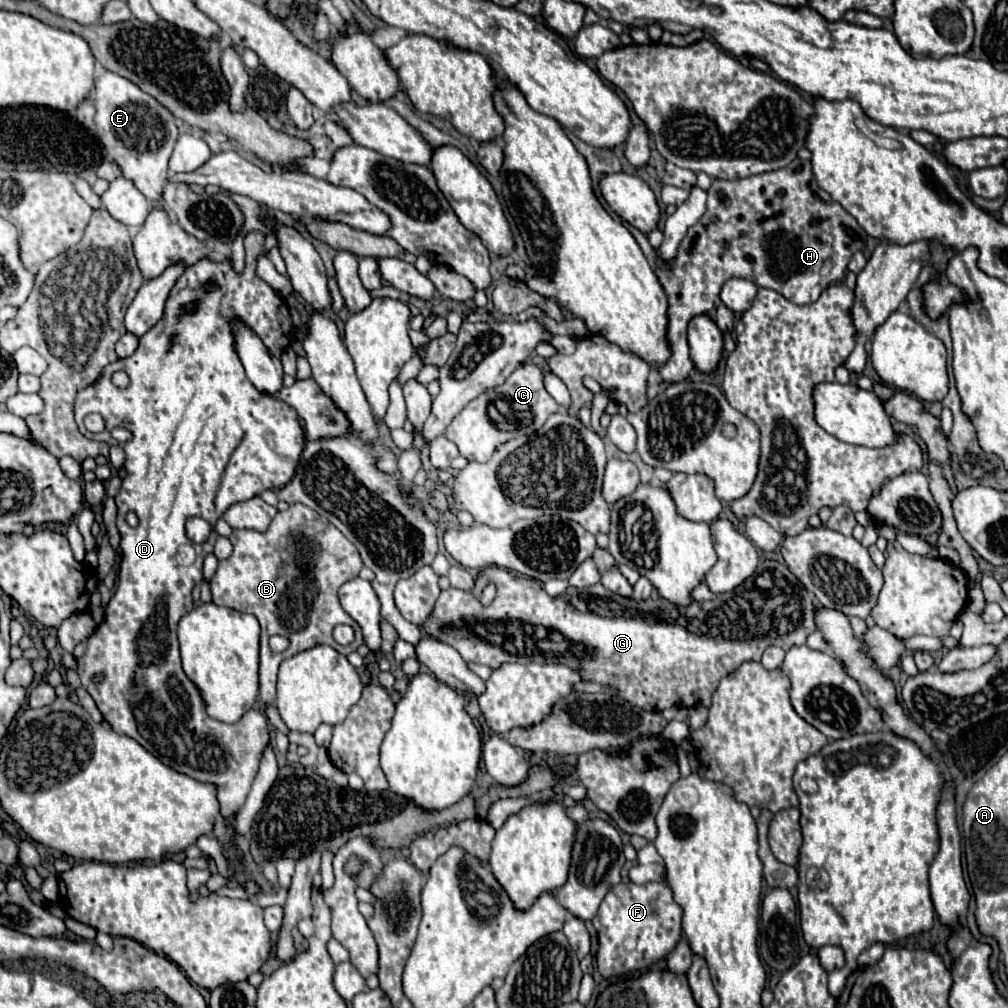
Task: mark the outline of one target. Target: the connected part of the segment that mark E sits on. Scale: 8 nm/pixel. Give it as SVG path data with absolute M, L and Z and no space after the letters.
M106 71L96 79L96 135L104 145L110 159L118 163L122 175L130 179L154 205L162 205L158 197L162 195L164 185L168 183L168 159L174 141L178 139L176 119L172 113L166 113L154 97L142 93L134 83L118 77L116 73Z

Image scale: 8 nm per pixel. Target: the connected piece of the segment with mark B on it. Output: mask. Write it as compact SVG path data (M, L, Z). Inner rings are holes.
M308 521L296 527L292 533L284 535L280 539L282 557L278 555L278 563L268 563L268 531L262 533L260 539L260 531L234 529L234 533L230 535L234 551L228 559L218 563L218 571L210 581L212 601L216 605L252 613L260 621L260 699L266 705L272 705L276 699L276 675L278 665L284 659L316 645L330 645L342 655L348 655L364 643L360 625L340 607L338 601L338 589L346 583L346 579L356 577L362 567L360 555L356 553L352 557L352 551L356 547L336 527L326 523L328 521ZM336 583L340 585L336 587ZM340 623L348 623L356 631L354 643L346 647L338 645L332 639L332 629ZM270 635L288 637L290 647L284 653L272 653L268 647Z

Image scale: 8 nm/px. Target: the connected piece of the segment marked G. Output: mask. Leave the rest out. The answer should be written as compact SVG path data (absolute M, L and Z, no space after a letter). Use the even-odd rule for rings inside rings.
M770 559L762 561L762 563L756 567L754 575L748 577L748 579L746 579L742 585L738 585L736 589L732 589L732 591L728 591L728 593L720 593L720 595L716 595L716 597L710 599L710 601L702 601L702 603L696 603L696 601L694 601L694 603L690 603L690 605L674 605L674 603L662 599L662 597L658 597L658 599L648 597L646 601L634 601L632 597L628 599L628 597L620 597L620 595L616 595L616 593L610 593L608 589L602 587L602 583L590 585L590 587L586 587L586 589L568 587L562 595L550 597L550 595L542 589L542 585L540 585L538 581L534 581L532 577L516 577L516 575L510 575L510 573L512 573L512 571L508 571L508 569L502 569L502 567L492 565L492 567L486 567L486 569L482 569L482 571L478 573L472 591L462 591L462 589L454 589L454 587L442 591L440 597L438 597L438 601L436 601L436 605L434 605L434 609L432 609L432 613L430 613L428 619L420 625L422 635L428 635L428 637L432 637L432 639L436 639L436 641L440 641L440 643L446 643L446 645L454 647L454 649L462 655L464 661L482 663L482 665L488 665L490 669L498 669L498 665L502 665L502 663L530 663L530 661L536 661L536 663L564 663L564 665L570 665L570 667L574 667L574 669L582 669L582 675L584 675L586 681L594 681L594 683L602 683L602 685L616 685L616 687L620 689L620 697L622 697L622 699L626 699L628 703L638 705L638 707L642 707L642 709L646 709L646 711L662 711L662 709L674 707L674 705L676 705L676 707L680 707L680 705L682 705L682 707L696 707L696 705L710 707L712 693L716 691L720 679L726 677L728 673L732 673L734 669L738 669L744 661L760 661L764 649L770 647L770 645L778 645L778 647L782 647L784 651L788 651L788 649L794 647L794 645L804 645L804 643L806 643L806 637L816 631L814 613L816 613L818 605L812 605L812 603L816 603L814 595L806 591L806 587L796 579L796 575L794 575L784 563L780 563L780 561L770 561ZM488 583L494 583L494 585L496 585L496 597L494 597L494 601L492 601L490 605L482 605L482 603L480 603L480 595L482 595L482 591L484 591L484 587L486 587Z

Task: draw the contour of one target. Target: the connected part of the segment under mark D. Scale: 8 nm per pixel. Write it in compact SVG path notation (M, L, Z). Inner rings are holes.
M250 231L244 235L246 267L242 273L236 273L232 269L230 259L222 263L200 259L196 265L186 269L186 273L178 279L178 285L174 285L174 289L170 292L162 319L140 337L140 345L134 351L134 355L110 363L102 371L96 383L92 383L90 387L78 393L76 405L74 405L76 423L88 439L106 441L108 445L114 445L114 439L110 437L110 431L114 427L124 427L132 433L132 439L126 445L124 443L120 445L126 453L126 463L124 463L126 477L116 495L118 531L120 531L120 549L122 549L118 583L110 599L110 605L106 609L104 621L98 625L96 633L88 639L86 655L78 659L78 675L80 675L82 687L92 695L98 709L104 713L106 721L112 725L116 733L124 733L132 737L146 751L156 755L164 765L172 767L174 771L184 773L202 783L216 785L220 813L224 819L236 815L236 811L244 805L248 797L252 781L258 773L258 761L262 757L266 743L270 741L268 721L256 709L250 709L238 723L232 723L232 725L214 721L208 717L206 703L200 695L200 689L182 671L176 627L180 617L186 615L192 605L192 587L202 579L202 561L208 553L212 553L214 543L218 539L218 533L214 531L214 525L218 521L216 509L222 515L234 503L252 499L266 489L284 487L294 477L294 469L298 465L298 459L302 455L304 441L306 441L298 413L290 409L290 405L280 403L278 399L266 397L258 393L254 385L250 385L250 381L246 379L244 367L240 363L240 357L236 353L232 331L230 331L232 321L238 319L246 323L270 353L278 358L290 345L290 339L292 339L290 309L286 301L266 281L262 281L256 275L256 259L264 247L264 239L266 235L260 231ZM116 371L128 373L130 385L126 389L118 389L112 383L112 373ZM88 413L100 413L104 417L106 427L102 433L90 433L84 427L84 417ZM128 511L136 511L140 519L140 525L136 529L130 527L124 519ZM188 517L202 517L212 525L212 535L206 543L196 545L186 537L184 523ZM186 547L192 547L196 553L196 559L192 561L192 565L180 563L180 551ZM96 673L104 673L104 681L100 685L92 683L92 675Z

